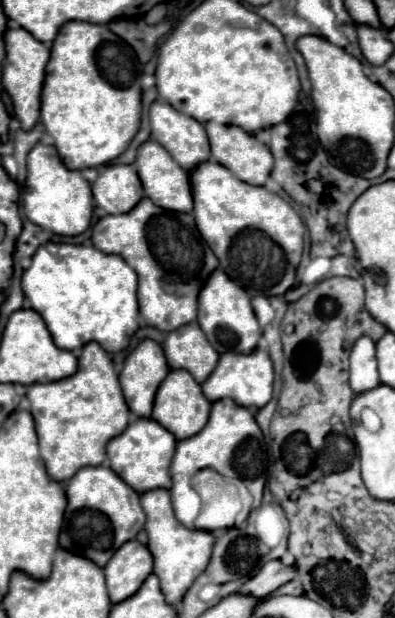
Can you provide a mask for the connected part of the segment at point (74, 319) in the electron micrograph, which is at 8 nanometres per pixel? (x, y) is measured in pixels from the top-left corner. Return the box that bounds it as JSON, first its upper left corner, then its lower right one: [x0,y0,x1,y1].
[23,244,139,354]

